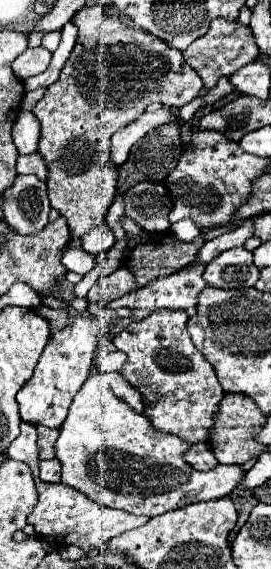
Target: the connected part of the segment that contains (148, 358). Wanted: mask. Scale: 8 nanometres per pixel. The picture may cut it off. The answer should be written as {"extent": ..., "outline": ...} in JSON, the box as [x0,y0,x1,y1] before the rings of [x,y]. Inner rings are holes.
{"extent":[114,309,222,443],"outline":[[[158,309],[142,321],[132,321],[114,337],[114,347],[128,355],[122,375],[144,397],[144,415],[164,433],[174,433],[186,441],[200,443],[208,439],[212,415],[222,399],[222,387],[212,365],[194,347],[186,331],[188,313],[174,309]]]}

